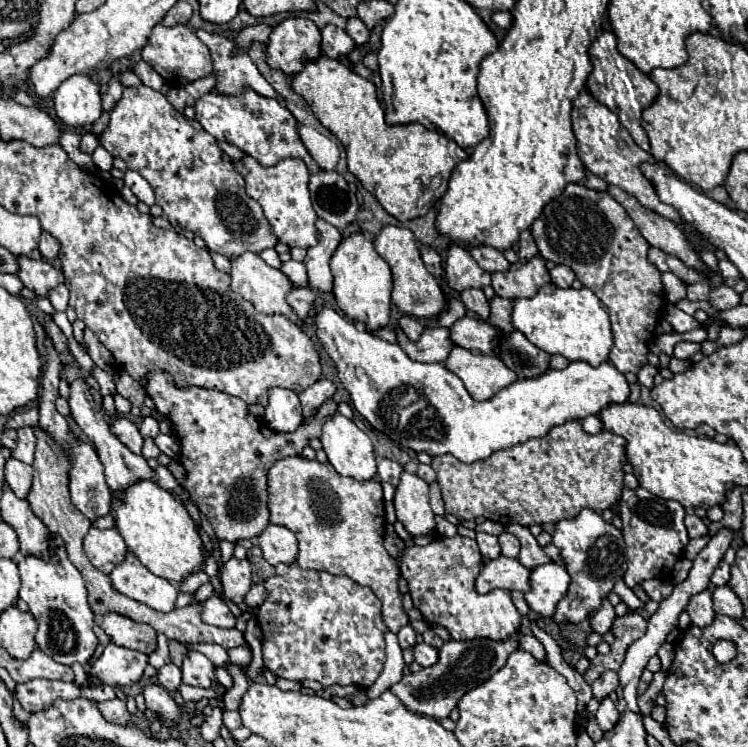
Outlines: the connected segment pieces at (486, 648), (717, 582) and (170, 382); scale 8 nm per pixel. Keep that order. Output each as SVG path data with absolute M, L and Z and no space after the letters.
M510 636L506 640L488 640L488 638L476 638L466 642L450 640L440 648L438 664L422 668L416 674L404 674L404 678L390 690L402 700L402 704L408 710L422 716L446 718L470 688L488 680L494 672L498 672L506 664L510 652L514 652L518 644L520 644L518 636Z
M722 560L722 562L716 566L710 582L712 582L714 586L724 586L724 584L728 584L728 580L730 580L730 566Z
M164 370L148 372L144 390L154 400L156 410L172 420L180 440L180 464L186 470L186 488L200 512L208 516L218 538L228 542L260 536L268 526L268 492L266 472L274 462L286 456L298 456L312 436L320 436L322 420L336 412L336 402L330 398L320 406L312 424L302 424L292 434L268 430L258 418L248 412L246 402L236 396L206 390L198 386L178 388L174 376Z

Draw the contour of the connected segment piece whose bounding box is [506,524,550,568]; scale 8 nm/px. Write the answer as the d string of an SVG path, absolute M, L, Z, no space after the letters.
M510 524L510 526L506 526L506 532L514 534L514 536L520 540L522 550L520 550L518 560L520 560L526 568L536 568L536 566L540 566L540 564L550 562L550 556L544 552L544 548L536 542L536 538L530 534L530 530L528 530L526 526Z

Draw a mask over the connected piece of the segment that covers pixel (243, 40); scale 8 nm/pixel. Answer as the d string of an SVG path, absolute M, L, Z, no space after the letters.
M254 24L254 26L248 26L244 28L238 38L236 38L236 44L240 46L240 50L248 50L252 42L268 42L268 36L272 32L272 26L268 24Z

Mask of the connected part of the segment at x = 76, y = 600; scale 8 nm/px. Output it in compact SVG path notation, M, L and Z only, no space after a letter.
M50 532L50 558L42 560L38 556L26 556L18 568L22 576L20 598L28 604L30 612L38 620L36 644L44 654L52 656L56 662L70 666L72 662L86 664L98 646L98 638L94 636L94 614L86 602L86 588L78 568L68 560L66 546L60 534Z

